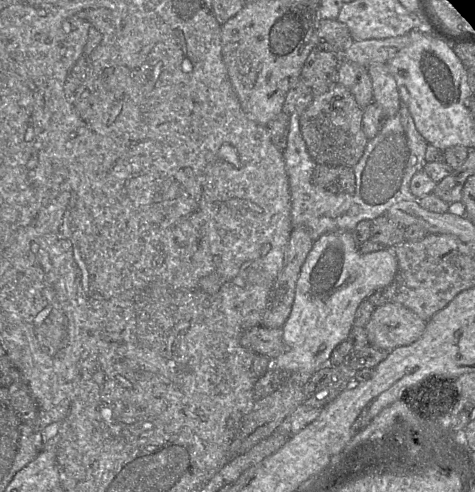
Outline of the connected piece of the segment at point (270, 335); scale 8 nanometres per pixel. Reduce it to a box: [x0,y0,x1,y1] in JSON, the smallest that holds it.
[240,325,286,359]

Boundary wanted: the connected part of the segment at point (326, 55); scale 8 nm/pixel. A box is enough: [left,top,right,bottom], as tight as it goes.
[301,47,340,95]

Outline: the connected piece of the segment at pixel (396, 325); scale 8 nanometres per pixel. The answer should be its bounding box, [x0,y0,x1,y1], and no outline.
[364,302,426,350]

